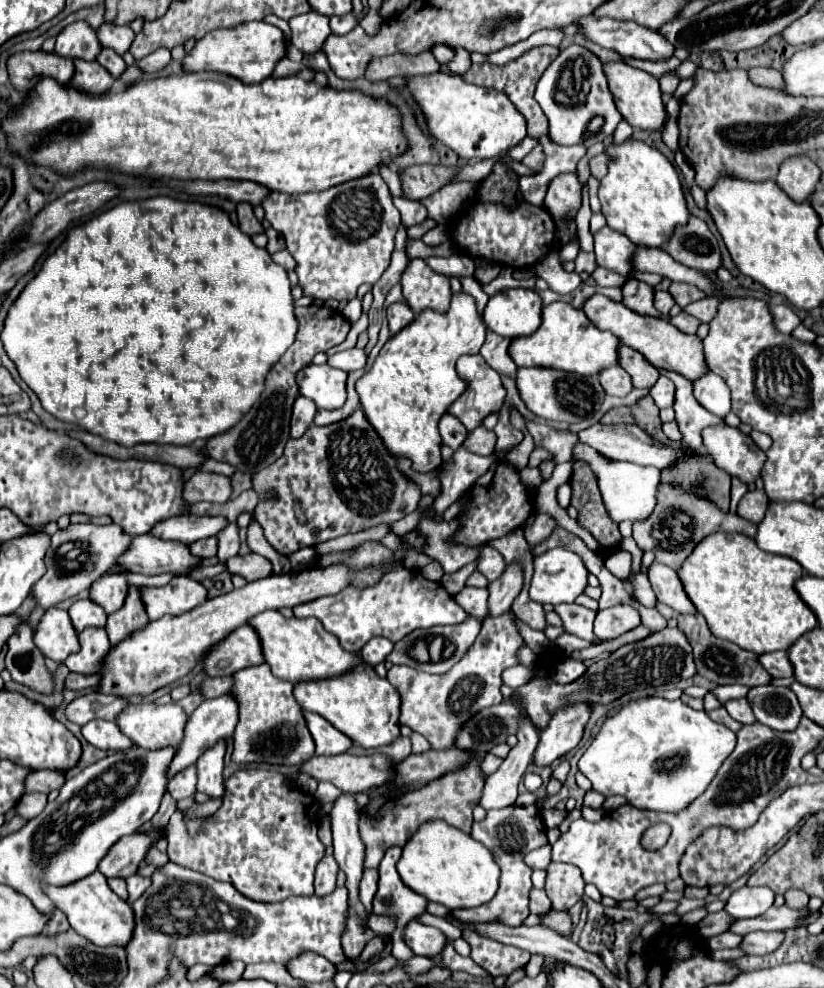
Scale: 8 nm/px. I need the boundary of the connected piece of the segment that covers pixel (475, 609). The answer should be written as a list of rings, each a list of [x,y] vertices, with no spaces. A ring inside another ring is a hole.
[[[465,587],[459,595],[455,595],[455,601],[473,617],[485,619],[489,615],[487,607],[487,589],[477,589],[477,587]]]

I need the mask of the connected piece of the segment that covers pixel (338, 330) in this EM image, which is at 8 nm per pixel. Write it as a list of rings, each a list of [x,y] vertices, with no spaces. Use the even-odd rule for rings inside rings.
[[[313,303],[309,307],[297,307],[295,315],[299,321],[299,333],[297,333],[295,343],[287,349],[287,353],[279,359],[279,363],[267,375],[265,391],[261,393],[259,401],[251,407],[251,411],[233,429],[207,441],[209,457],[231,463],[239,471],[247,471],[247,473],[257,473],[257,471],[269,467],[271,463],[275,463],[277,457],[281,457],[283,447],[289,439],[291,407],[299,395],[299,387],[295,383],[297,371],[307,367],[317,353],[327,351],[335,345],[341,345],[351,329],[351,323],[339,311],[333,311],[325,305]]]

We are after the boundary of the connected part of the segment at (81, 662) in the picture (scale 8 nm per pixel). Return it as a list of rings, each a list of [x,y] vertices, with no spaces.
[[[85,629],[79,633],[81,649],[79,653],[73,653],[67,657],[65,665],[71,673],[83,673],[83,675],[95,675],[103,669],[103,659],[107,657],[111,645],[107,639],[105,629]]]

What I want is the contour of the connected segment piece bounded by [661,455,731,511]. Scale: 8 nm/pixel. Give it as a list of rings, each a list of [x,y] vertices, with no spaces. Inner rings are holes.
[[[691,455],[673,469],[665,469],[663,483],[679,483],[685,489],[697,489],[701,495],[711,497],[723,511],[729,511],[731,477],[721,471],[709,455]]]

